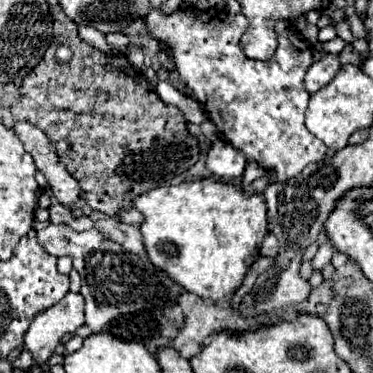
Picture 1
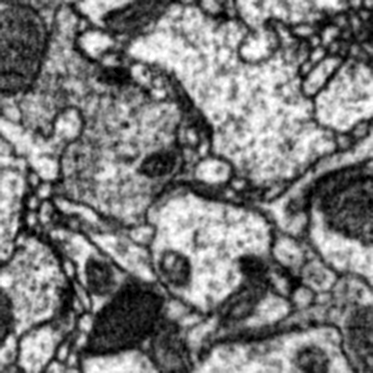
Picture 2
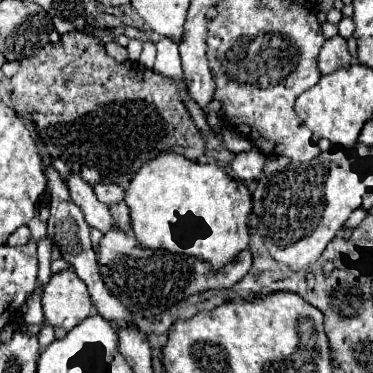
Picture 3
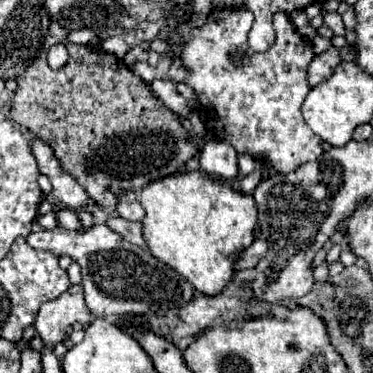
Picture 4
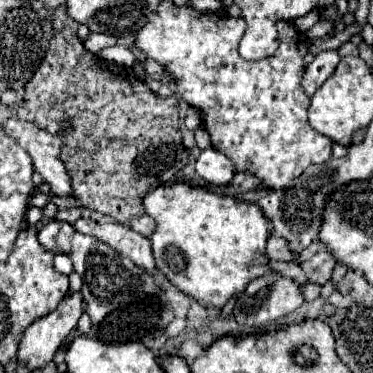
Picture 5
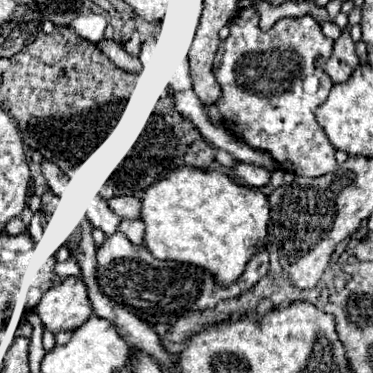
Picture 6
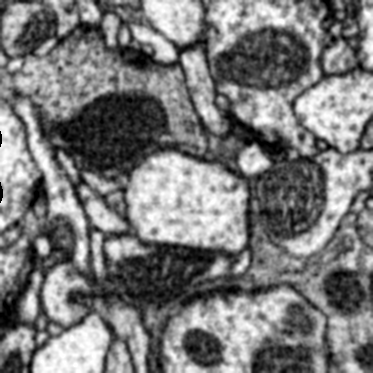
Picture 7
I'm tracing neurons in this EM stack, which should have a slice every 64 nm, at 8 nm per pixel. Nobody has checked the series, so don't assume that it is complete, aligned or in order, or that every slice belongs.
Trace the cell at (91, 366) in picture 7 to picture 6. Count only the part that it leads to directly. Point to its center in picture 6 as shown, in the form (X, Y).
(85, 366)

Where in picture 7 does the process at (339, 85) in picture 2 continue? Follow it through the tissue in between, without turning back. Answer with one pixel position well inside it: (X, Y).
(336, 112)

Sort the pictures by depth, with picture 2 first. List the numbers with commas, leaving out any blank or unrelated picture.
2, 5, 1, 4, 6, 3, 7

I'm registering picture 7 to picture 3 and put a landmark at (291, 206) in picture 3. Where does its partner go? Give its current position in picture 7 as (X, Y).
(293, 203)

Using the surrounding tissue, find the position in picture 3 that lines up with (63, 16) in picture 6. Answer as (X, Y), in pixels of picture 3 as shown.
(73, 24)

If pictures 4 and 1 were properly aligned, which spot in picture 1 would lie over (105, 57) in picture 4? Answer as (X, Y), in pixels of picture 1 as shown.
(109, 55)

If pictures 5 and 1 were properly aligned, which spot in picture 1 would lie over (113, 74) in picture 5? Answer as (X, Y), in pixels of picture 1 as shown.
(115, 73)

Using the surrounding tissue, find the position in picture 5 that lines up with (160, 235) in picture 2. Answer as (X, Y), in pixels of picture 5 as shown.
(166, 232)

